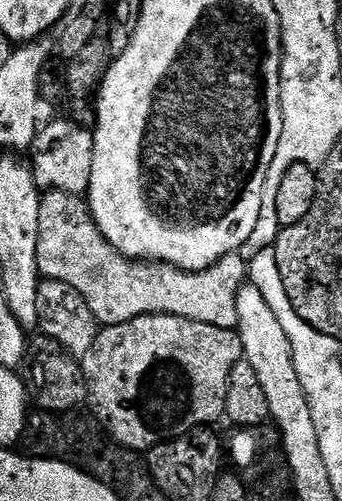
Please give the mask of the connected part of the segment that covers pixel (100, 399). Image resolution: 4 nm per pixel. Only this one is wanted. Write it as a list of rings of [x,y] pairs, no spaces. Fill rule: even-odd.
[[[145,315],[136,317],[130,323],[115,323],[101,328],[92,341],[92,349],[88,349],[86,355],[81,356],[82,372],[86,378],[86,398],[88,407],[91,407],[93,418],[99,424],[104,425],[104,431],[113,442],[119,447],[126,447],[130,451],[149,453],[152,448],[160,444],[176,439],[180,435],[189,435],[190,432],[205,428],[207,425],[214,425],[226,414],[226,394],[228,393],[228,381],[232,373],[232,365],[236,365],[244,358],[242,354],[242,339],[238,336],[237,330],[229,327],[217,327],[216,325],[204,325],[200,321],[188,321],[184,317],[175,315]]]

